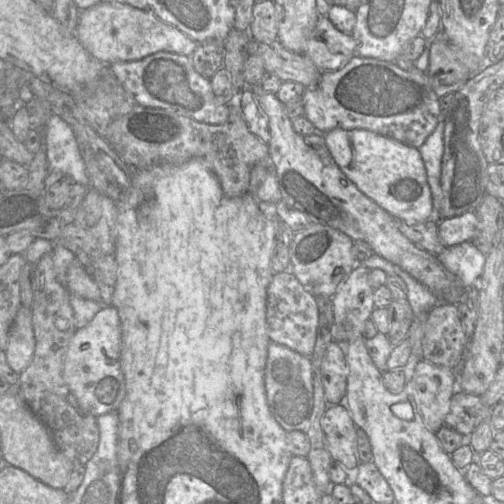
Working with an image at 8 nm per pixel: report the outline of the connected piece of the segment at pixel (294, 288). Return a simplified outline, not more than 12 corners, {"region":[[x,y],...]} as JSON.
{"region":[[291,271],[267,288],[271,342],[311,357],[315,296]]}

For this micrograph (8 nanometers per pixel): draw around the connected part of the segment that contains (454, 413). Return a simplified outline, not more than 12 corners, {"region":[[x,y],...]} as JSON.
{"region":[[457,388],[445,425],[470,436],[489,420],[481,396]]}

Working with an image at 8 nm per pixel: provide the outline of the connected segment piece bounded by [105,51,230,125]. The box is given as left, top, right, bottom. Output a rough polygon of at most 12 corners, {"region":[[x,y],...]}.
{"region":[[159,51],[109,65],[138,105],[198,122],[229,104],[191,56]]}

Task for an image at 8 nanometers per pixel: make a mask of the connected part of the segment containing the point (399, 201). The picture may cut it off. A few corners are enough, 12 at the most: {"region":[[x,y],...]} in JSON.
{"region":[[366,129],[323,136],[394,219],[434,216],[417,148]]}

